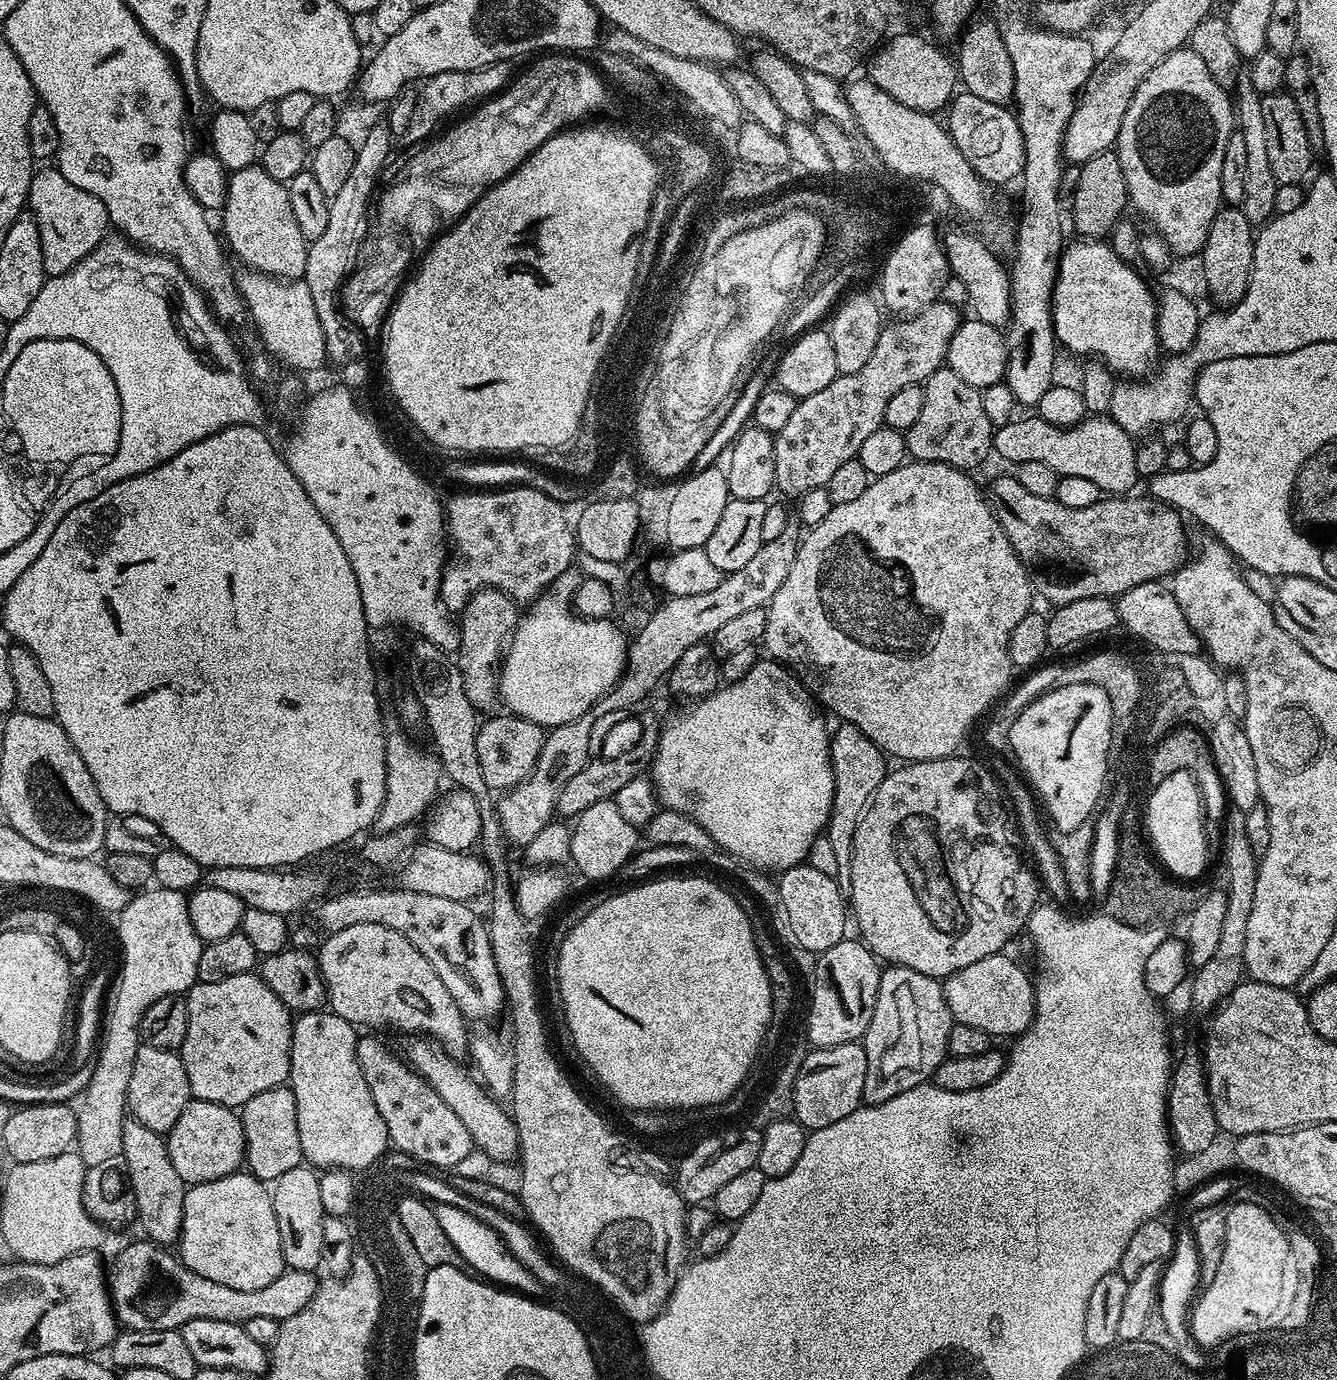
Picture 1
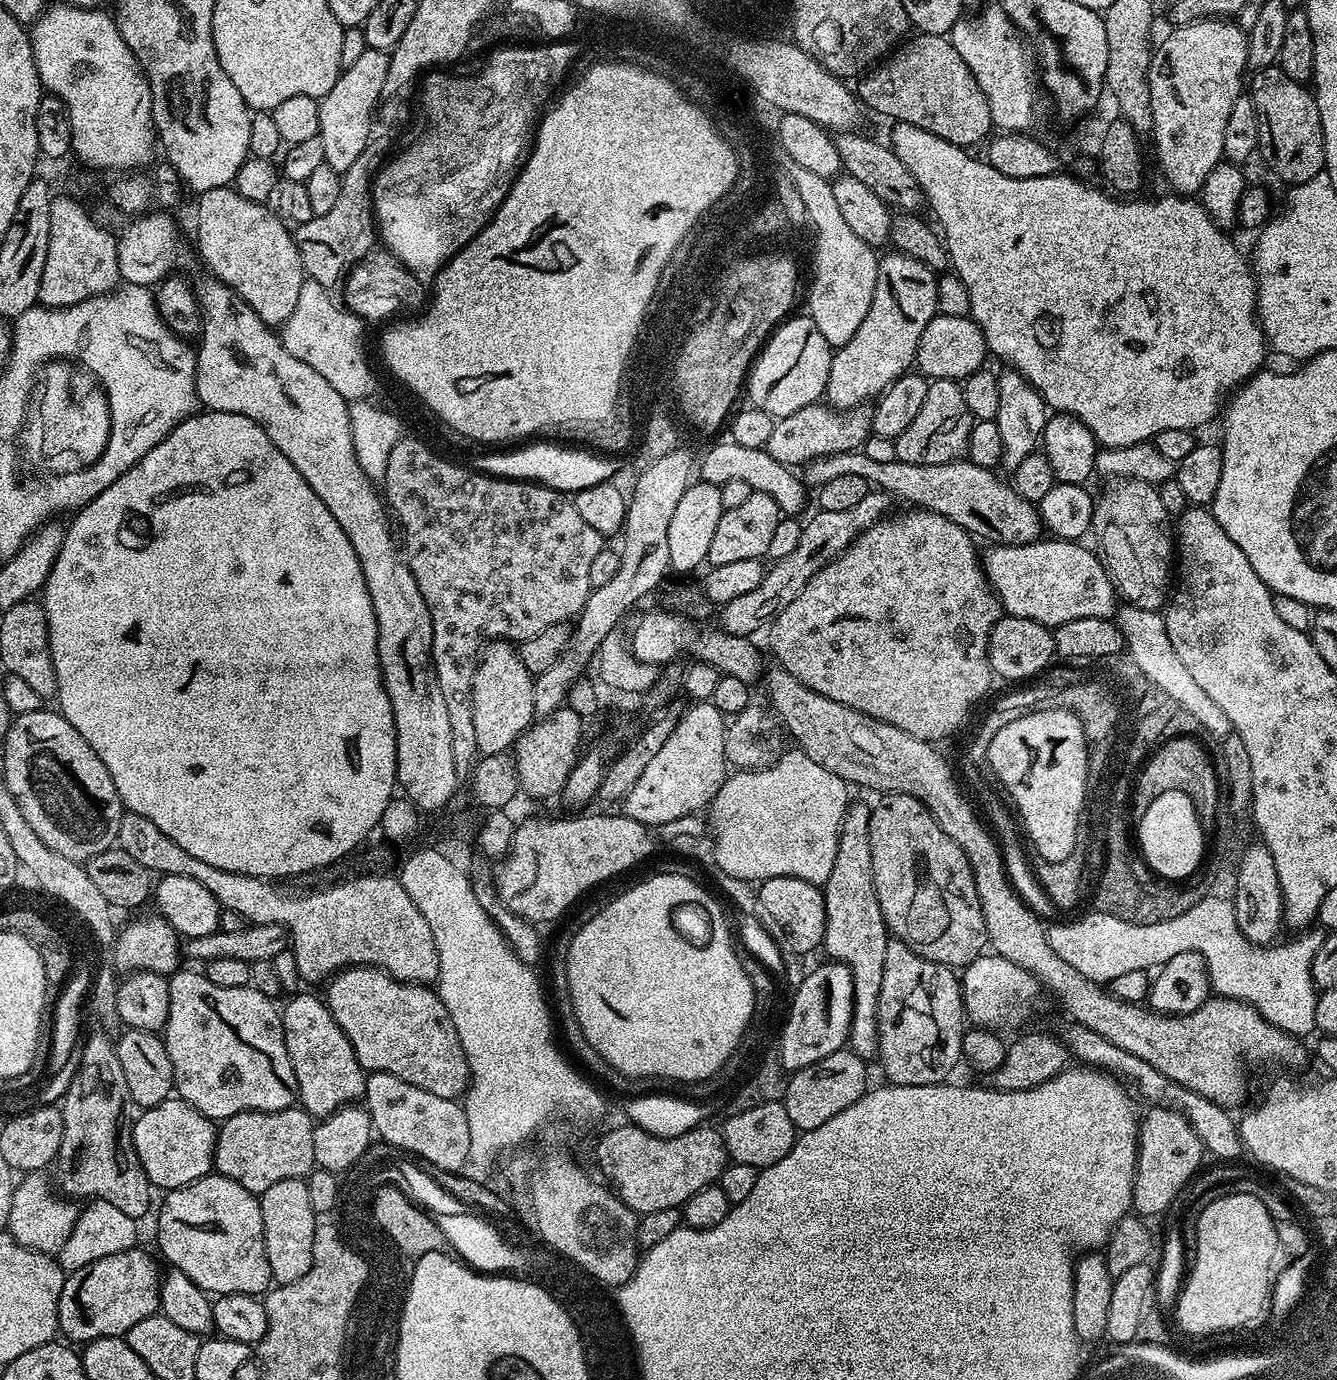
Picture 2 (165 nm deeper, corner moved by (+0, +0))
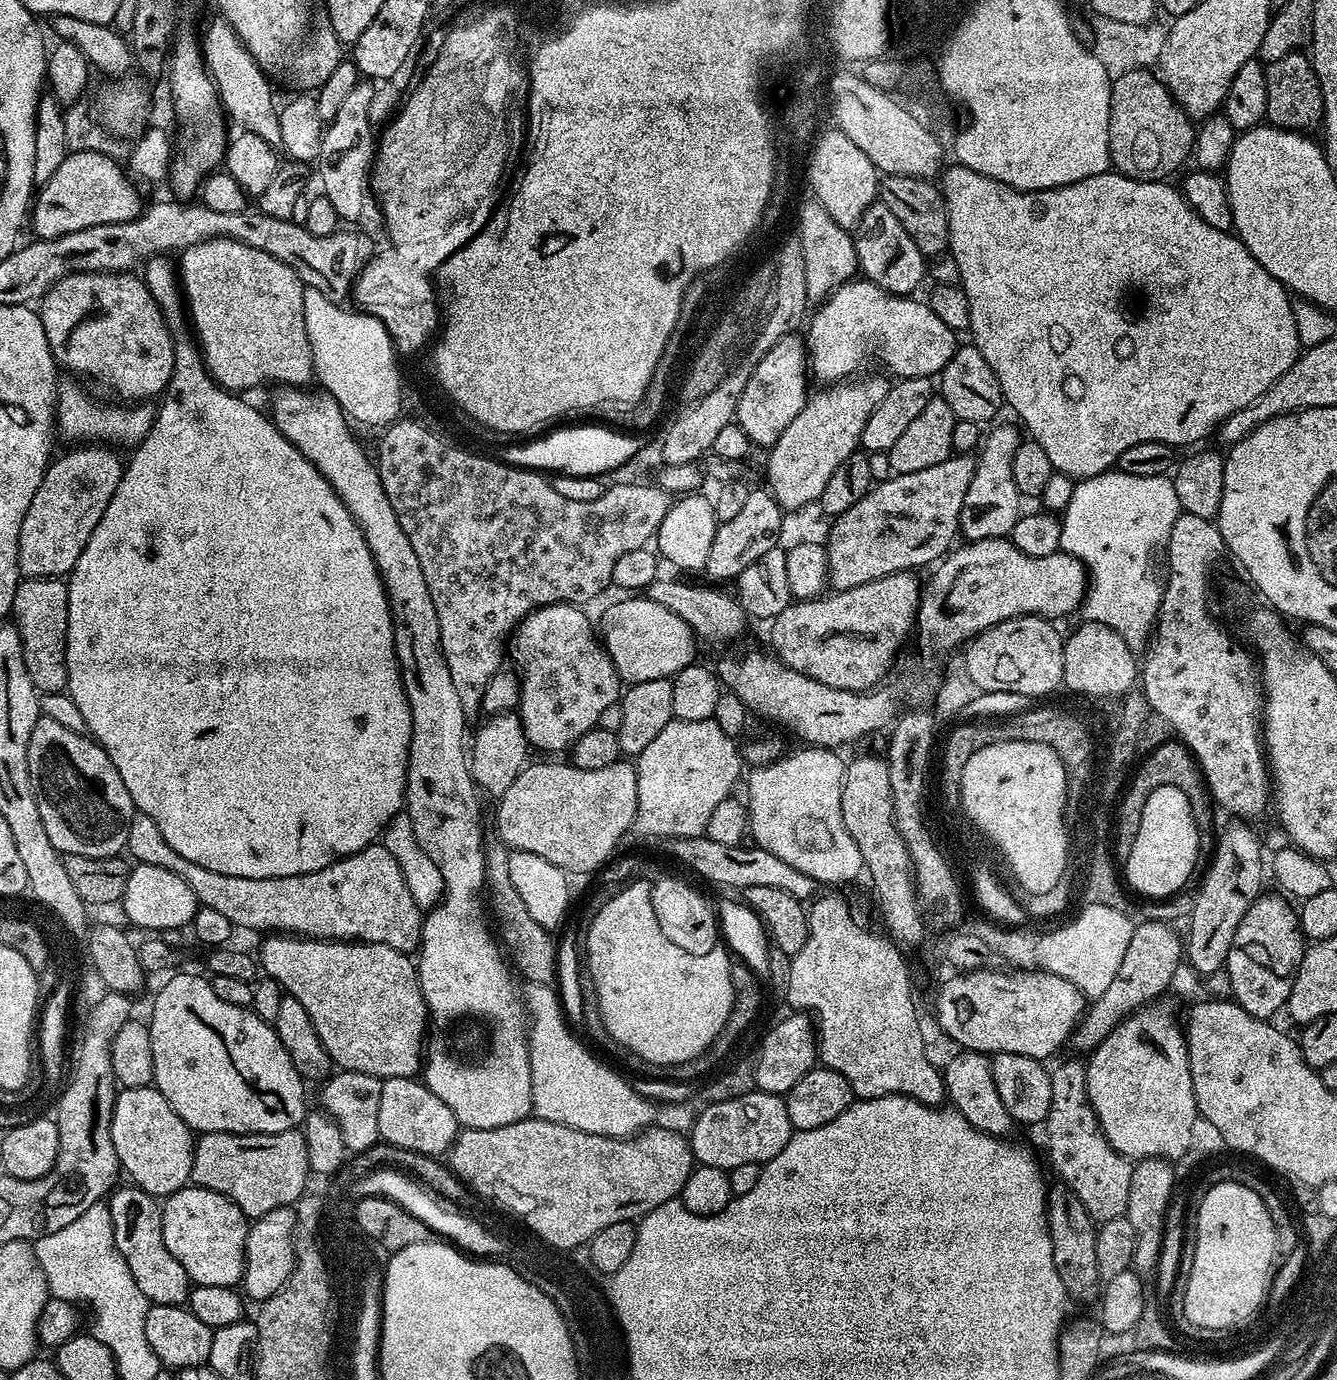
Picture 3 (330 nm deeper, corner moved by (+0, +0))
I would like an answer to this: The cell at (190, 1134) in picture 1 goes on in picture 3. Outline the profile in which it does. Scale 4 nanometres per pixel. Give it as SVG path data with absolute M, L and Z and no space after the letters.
M155 1086L117 1091L110 1138L114 1138L114 1151L123 1175L128 1175L132 1179L129 1181L143 1192L167 1198L191 1181L196 1149L194 1133L178 1114L174 1114L170 1102L166 1102Z

